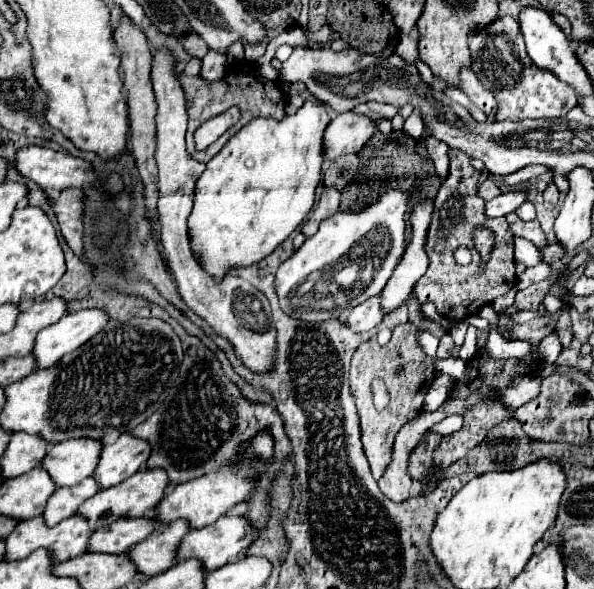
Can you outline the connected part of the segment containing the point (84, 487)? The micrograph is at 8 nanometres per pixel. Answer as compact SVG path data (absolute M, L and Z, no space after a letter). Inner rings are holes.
M92 477L80 481L78 485L72 485L72 487L58 487L58 489L50 495L50 499L48 499L48 503L46 503L46 509L44 509L44 513L42 513L44 523L46 523L48 527L54 527L54 525L58 525L60 521L72 517L72 515L76 513L76 509L78 509L86 499L90 499L90 497L96 495L96 493L98 493L98 485L96 485L96 481L94 481Z

